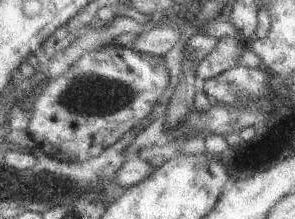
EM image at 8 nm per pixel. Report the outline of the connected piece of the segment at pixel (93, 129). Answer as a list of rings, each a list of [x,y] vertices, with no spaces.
[[[114,44],[88,52],[64,74],[50,78],[40,90],[32,92],[26,134],[40,152],[58,162],[80,164],[98,158],[104,148],[116,144],[154,110],[156,98],[170,82],[166,70],[160,58],[150,60],[142,52]]]

